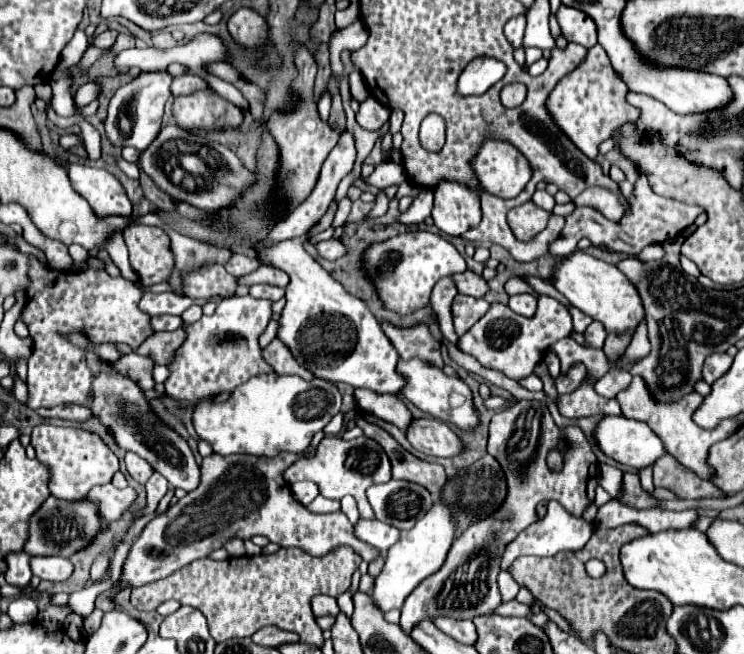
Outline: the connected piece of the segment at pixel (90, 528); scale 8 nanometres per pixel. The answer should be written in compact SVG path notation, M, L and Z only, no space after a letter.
M49 495L45 503L29 517L29 537L23 545L27 555L57 555L69 559L73 553L81 551L103 531L105 523L97 511L97 503L91 499L65 501Z

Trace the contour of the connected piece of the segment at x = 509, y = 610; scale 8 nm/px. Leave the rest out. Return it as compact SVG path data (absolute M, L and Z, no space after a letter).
M517 599L513 601L507 601L507 603L501 603L495 613L499 615L515 615L515 617L529 617L531 615L531 607L525 605L525 603L519 603Z

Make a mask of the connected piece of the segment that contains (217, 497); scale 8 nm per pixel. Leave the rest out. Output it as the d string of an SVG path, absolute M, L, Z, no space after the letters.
M307 451L283 453L273 459L257 455L223 457L217 453L205 457L201 463L199 487L179 499L163 515L149 521L135 539L123 565L123 579L129 581L129 587L159 581L185 563L207 557L231 537L249 539L253 535L265 535L281 547L299 547L315 557L327 555L343 545L351 547L367 563L381 557L375 547L357 539L355 527L345 513L313 513L295 501L289 483L283 479L283 471L305 455Z

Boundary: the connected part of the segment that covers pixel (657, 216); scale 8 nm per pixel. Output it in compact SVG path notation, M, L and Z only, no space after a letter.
M641 175L637 185L635 185L635 191L633 191L633 197L629 199L631 203L631 215L625 215L621 217L621 221L613 223L609 219L605 219L599 211L591 209L591 207L577 207L571 215L567 215L567 223L559 235L559 239L549 247L549 251L553 255L569 255L575 251L579 239L587 237L593 245L603 245L607 247L609 251L619 251L619 253L627 253L627 255L637 255L641 253L647 245L651 243L663 243L663 241L669 241L673 239L675 235L679 235L685 227L693 225L695 217L699 213L703 213L701 207L695 207L695 205L685 205L681 201L675 201L675 199L667 199L667 197L661 197L661 195L655 195L647 183L647 179Z

